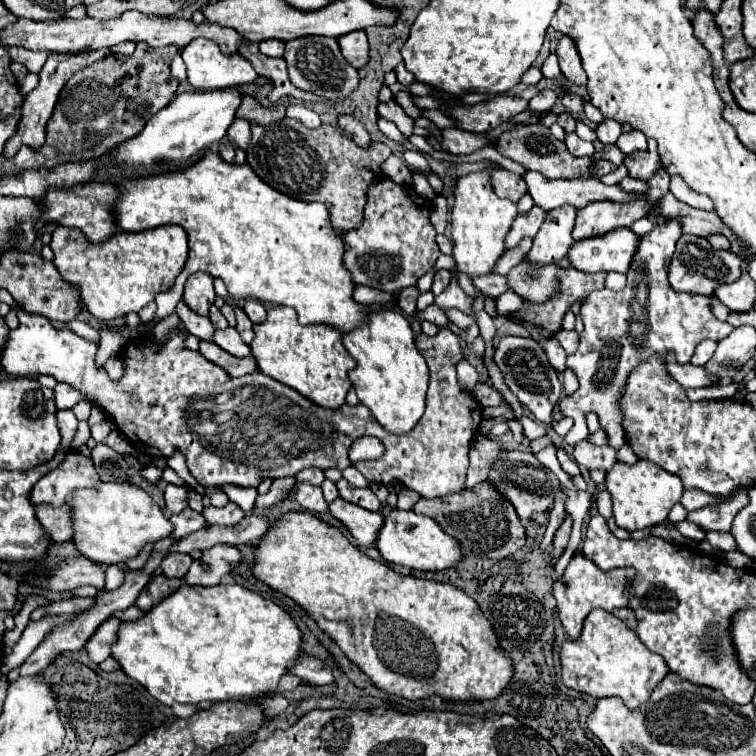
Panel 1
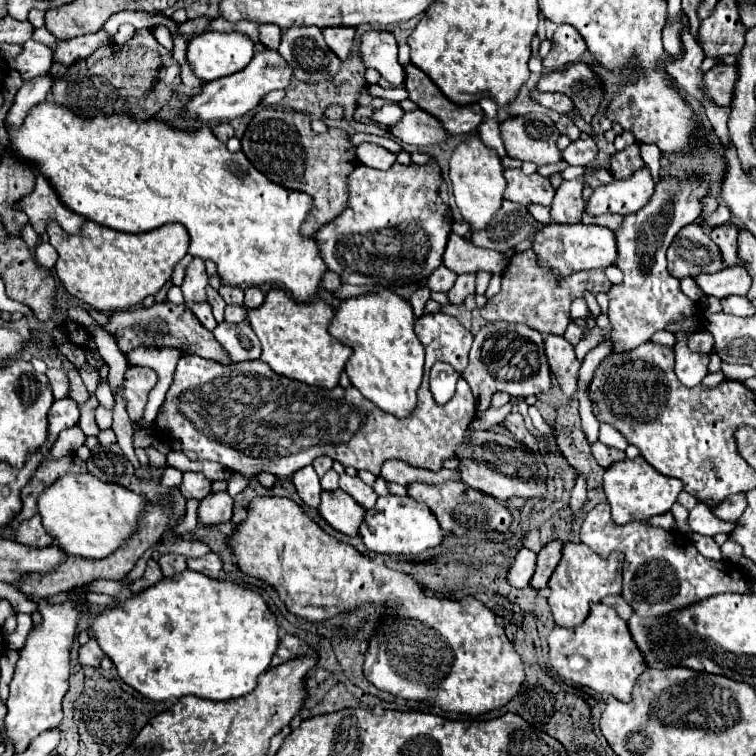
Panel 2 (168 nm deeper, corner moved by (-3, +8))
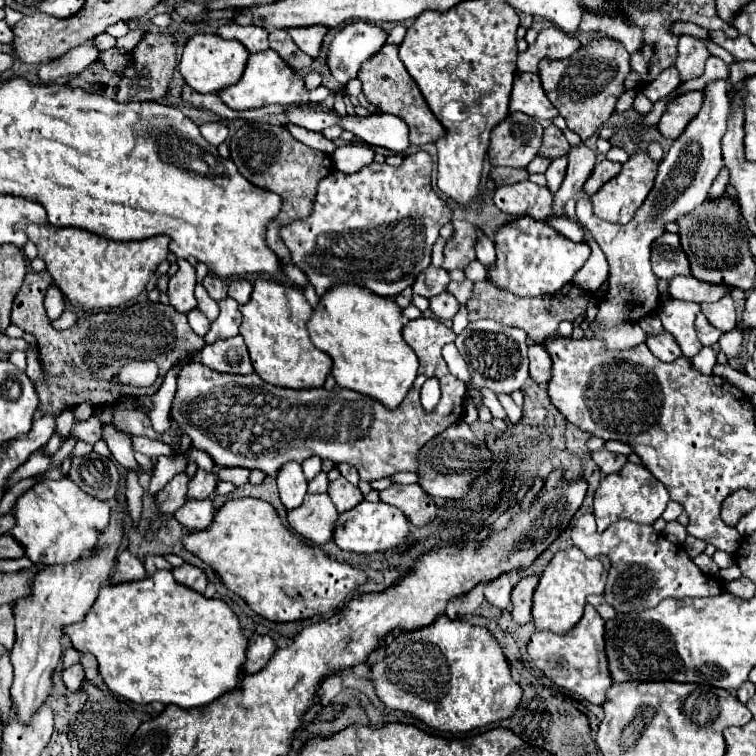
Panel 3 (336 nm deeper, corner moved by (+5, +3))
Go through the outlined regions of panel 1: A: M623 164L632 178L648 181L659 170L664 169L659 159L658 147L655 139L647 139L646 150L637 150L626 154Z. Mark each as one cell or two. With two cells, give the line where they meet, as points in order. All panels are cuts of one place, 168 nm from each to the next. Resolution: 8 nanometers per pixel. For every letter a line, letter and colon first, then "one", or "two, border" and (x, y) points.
A: one

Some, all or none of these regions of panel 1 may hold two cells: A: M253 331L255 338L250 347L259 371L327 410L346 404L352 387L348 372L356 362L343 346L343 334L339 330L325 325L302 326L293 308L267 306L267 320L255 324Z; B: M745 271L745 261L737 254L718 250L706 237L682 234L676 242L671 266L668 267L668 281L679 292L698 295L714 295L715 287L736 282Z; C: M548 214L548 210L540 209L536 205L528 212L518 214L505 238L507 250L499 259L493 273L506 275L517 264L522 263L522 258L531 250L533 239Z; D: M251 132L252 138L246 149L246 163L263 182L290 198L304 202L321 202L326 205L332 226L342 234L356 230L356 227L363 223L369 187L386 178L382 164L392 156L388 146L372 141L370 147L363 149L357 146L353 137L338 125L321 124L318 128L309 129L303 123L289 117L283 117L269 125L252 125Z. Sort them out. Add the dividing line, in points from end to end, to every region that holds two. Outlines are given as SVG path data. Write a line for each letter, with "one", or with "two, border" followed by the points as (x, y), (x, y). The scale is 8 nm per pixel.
A: one
B: one
C: two, border (532, 239), (529, 236), (525, 236), (507, 250)
D: one

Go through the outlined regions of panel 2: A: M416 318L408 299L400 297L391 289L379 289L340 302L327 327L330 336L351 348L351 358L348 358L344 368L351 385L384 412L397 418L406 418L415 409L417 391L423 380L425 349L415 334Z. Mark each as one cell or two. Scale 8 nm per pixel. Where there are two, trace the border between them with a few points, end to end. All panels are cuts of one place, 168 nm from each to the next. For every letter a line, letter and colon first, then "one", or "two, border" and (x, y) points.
A: one

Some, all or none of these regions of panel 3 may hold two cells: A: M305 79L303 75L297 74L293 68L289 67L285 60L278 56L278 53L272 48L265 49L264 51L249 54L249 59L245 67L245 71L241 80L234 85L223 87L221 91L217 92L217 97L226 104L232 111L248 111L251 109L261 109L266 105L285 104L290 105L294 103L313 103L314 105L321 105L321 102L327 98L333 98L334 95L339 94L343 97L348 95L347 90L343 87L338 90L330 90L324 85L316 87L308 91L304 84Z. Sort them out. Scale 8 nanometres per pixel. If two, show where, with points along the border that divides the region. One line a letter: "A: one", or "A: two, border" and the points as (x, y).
A: one

